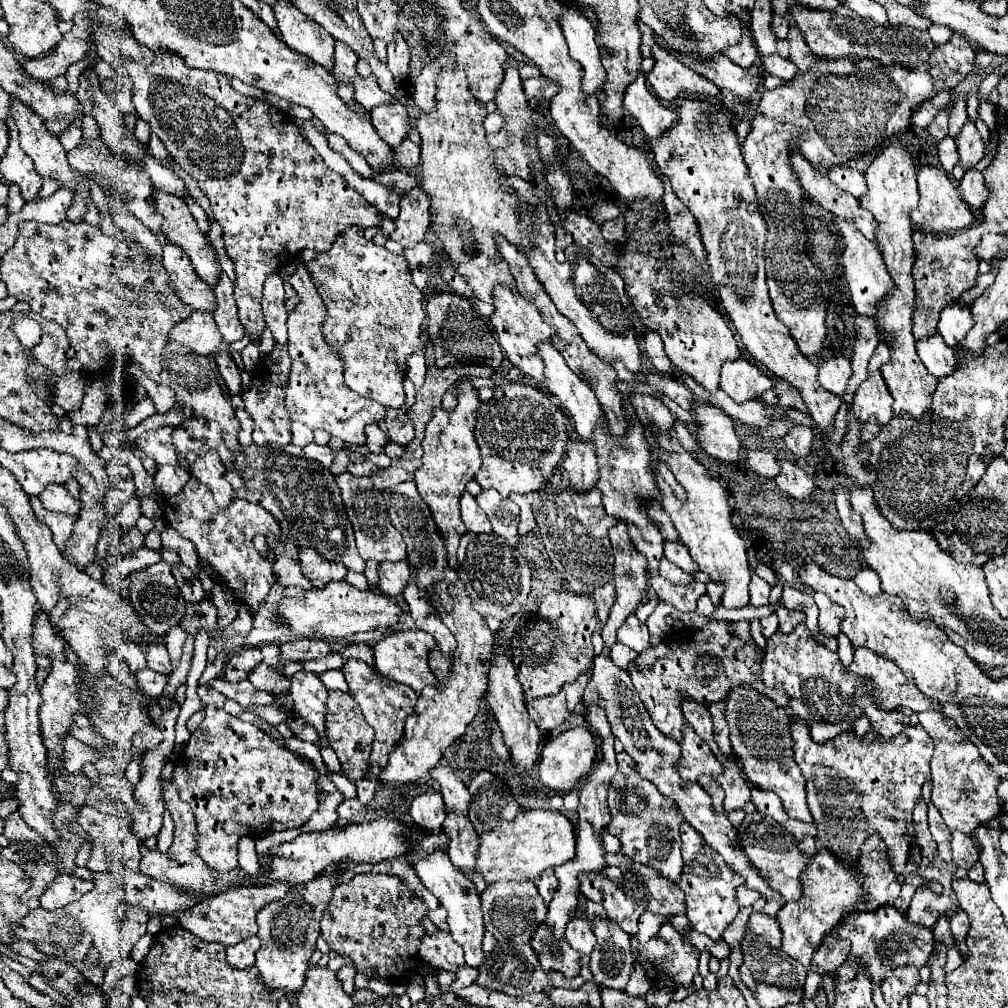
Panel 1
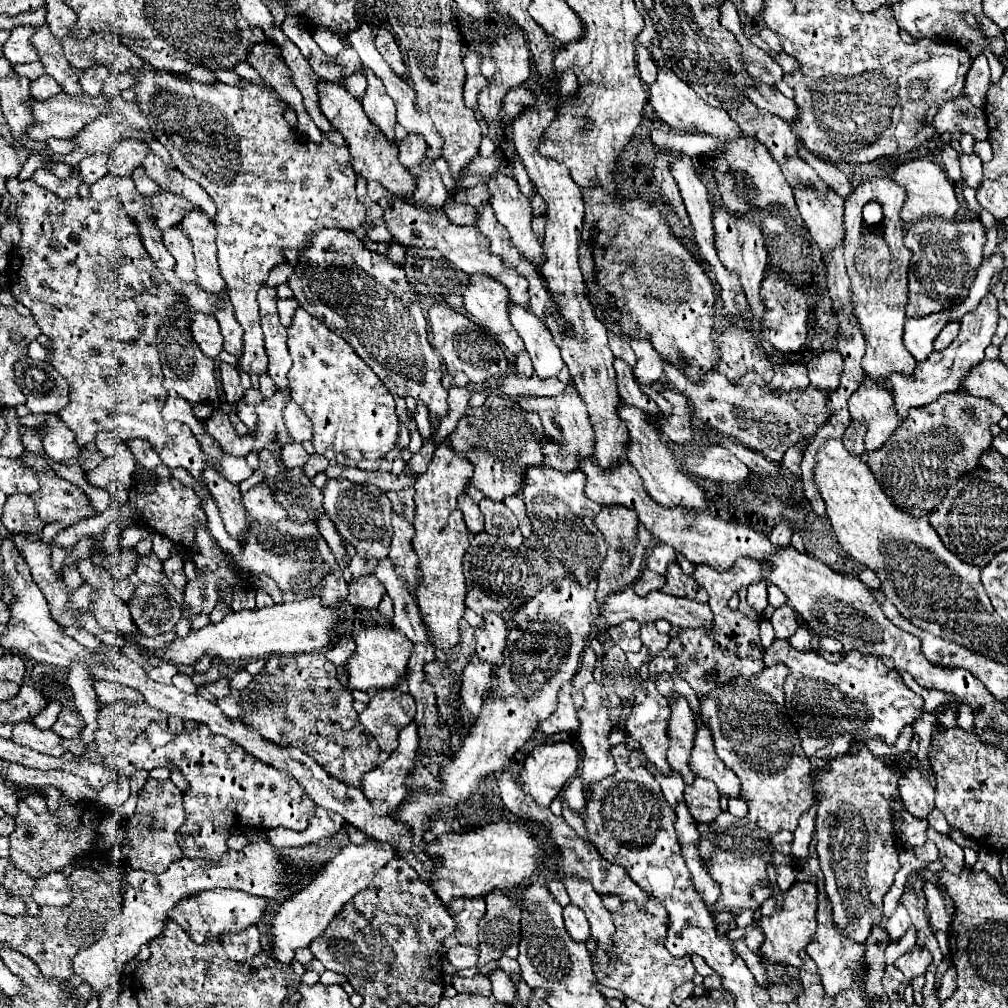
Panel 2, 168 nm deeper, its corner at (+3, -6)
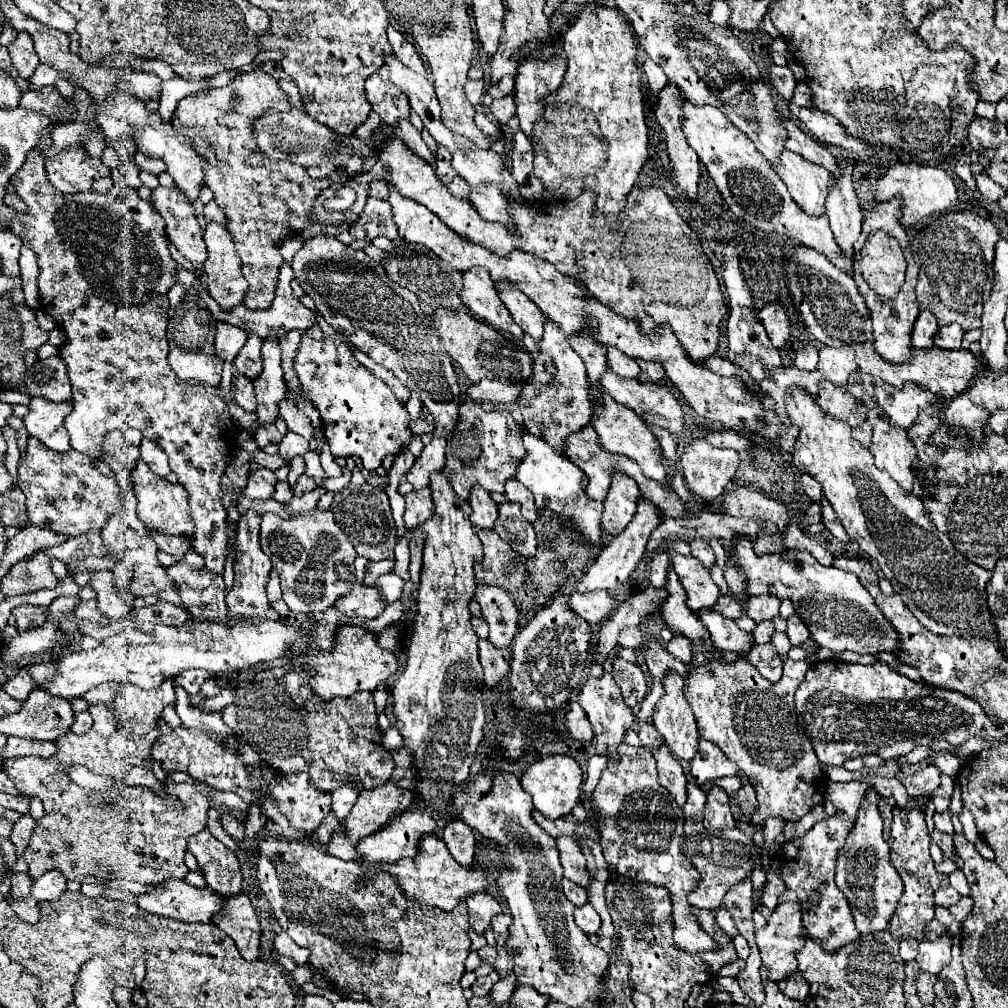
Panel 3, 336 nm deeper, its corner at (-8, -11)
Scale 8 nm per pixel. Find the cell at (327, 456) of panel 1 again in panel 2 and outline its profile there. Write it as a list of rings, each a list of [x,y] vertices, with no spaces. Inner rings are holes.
[[[289,443],[289,445],[281,447],[279,457],[281,457],[281,467],[285,467],[285,469],[303,467],[307,463],[307,459],[309,459],[307,451],[299,443]]]

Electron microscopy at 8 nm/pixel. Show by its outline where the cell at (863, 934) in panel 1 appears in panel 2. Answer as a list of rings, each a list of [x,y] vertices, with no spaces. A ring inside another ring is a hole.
[[[905,953],[897,961],[897,969],[901,969],[907,979],[913,979],[917,975],[923,975],[931,965],[931,961],[933,961],[931,953]]]

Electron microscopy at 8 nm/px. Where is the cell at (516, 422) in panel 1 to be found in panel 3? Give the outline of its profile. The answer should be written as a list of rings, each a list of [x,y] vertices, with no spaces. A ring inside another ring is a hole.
[[[462,396],[458,424],[448,436],[446,444],[446,474],[458,496],[464,498],[464,492],[470,492],[472,486],[480,486],[488,492],[504,494],[504,484],[516,476],[516,466],[520,466],[520,458],[524,458],[524,444],[520,434],[524,434],[524,426],[518,424],[506,408],[480,412],[474,406],[474,400]]]

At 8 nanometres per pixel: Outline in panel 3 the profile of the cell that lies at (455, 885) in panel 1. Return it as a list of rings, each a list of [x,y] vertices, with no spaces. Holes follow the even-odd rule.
[[[472,894],[466,898],[468,904],[468,916],[470,916],[470,926],[476,930],[476,934],[484,934],[490,928],[490,918],[502,912],[502,906],[498,900],[490,894]]]

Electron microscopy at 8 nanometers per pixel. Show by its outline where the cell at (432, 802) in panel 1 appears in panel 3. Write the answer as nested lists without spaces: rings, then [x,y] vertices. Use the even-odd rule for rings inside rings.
[[[462,820],[450,822],[442,830],[442,840],[458,864],[468,866],[474,860],[474,834],[472,834],[470,826],[464,824]]]

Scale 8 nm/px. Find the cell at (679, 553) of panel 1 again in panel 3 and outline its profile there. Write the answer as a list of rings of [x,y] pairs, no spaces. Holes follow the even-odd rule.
[[[662,552],[662,554],[654,554],[652,560],[650,560],[650,584],[652,586],[664,586],[666,584],[666,578],[668,578],[668,566],[670,566],[670,554],[668,552]]]

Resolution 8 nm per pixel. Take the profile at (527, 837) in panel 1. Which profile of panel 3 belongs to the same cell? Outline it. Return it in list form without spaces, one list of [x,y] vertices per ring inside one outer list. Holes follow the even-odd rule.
[[[428,834],[420,840],[420,852],[416,858],[402,858],[400,862],[384,864],[384,870],[398,878],[398,886],[408,894],[408,898],[426,906],[442,908],[446,912],[456,908],[468,896],[476,892],[486,892],[490,886],[490,870],[486,862],[472,862],[470,866],[460,866],[458,862],[454,862],[444,840],[434,834]]]

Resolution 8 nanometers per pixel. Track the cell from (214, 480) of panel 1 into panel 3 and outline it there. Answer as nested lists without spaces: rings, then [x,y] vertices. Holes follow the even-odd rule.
[[[246,510],[244,516],[240,518],[238,522],[238,528],[236,528],[236,542],[238,542],[238,550],[240,550],[240,556],[238,560],[234,562],[234,572],[236,572],[236,578],[234,578],[234,586],[232,590],[228,592],[226,596],[226,606],[230,610],[230,616],[238,618],[238,616],[252,616],[252,618],[262,618],[266,616],[266,610],[270,608],[270,602],[266,598],[266,580],[268,580],[268,574],[272,570],[272,562],[270,558],[262,552],[260,548],[260,540],[258,540],[258,532],[260,532],[260,514],[254,512],[254,510]]]

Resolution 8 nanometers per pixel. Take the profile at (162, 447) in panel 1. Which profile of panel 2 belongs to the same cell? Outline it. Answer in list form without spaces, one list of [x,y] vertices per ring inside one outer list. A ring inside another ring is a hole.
[[[133,439],[133,441],[129,441],[129,449],[135,455],[135,459],[139,461],[139,465],[145,467],[145,469],[155,469],[161,463],[161,459],[157,457],[157,453],[149,445],[149,441],[145,441],[145,439]]]

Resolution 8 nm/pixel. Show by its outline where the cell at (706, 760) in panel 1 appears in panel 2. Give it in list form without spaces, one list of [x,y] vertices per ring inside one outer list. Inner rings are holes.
[[[673,691],[673,699],[669,699],[671,715],[667,725],[667,737],[669,737],[669,751],[667,761],[673,771],[677,771],[685,783],[693,781],[693,773],[689,773],[689,749],[693,747],[693,737],[697,731],[697,717],[691,713],[687,701],[683,695]]]

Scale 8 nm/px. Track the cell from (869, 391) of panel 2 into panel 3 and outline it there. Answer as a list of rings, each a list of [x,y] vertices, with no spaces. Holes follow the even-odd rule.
[[[868,410],[868,422],[874,428],[870,452],[874,454],[874,464],[886,470],[906,492],[912,492],[914,476],[912,466],[916,460],[916,446],[904,428],[894,428],[884,410]]]

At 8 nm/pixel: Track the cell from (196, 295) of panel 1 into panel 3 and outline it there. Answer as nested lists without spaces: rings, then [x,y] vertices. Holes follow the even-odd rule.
[[[158,186],[152,190],[152,204],[166,222],[168,240],[196,270],[204,272],[204,262],[208,258],[204,230],[200,228],[188,198],[178,188]]]

